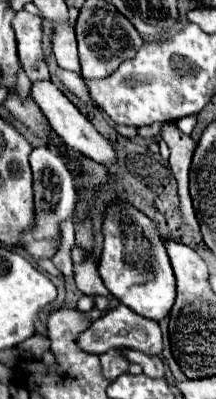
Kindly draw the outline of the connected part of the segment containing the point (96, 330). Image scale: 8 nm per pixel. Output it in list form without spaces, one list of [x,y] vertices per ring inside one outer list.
[[[118,304],[114,310],[108,310],[104,316],[94,320],[90,328],[78,336],[76,346],[88,354],[102,354],[102,352],[108,352],[110,348],[136,348],[146,354],[160,354],[162,352],[162,332],[156,320],[144,318],[136,314],[134,310],[130,310],[128,306]]]

